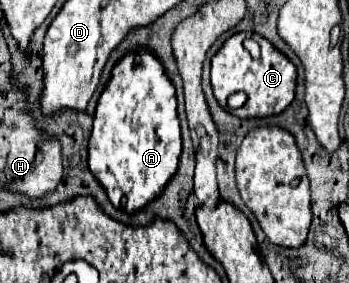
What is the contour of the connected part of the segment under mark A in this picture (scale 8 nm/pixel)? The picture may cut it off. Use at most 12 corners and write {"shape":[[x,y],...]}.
{"shape":[[131,52],[101,94],[87,164],[127,214],[177,172],[175,88]]}

